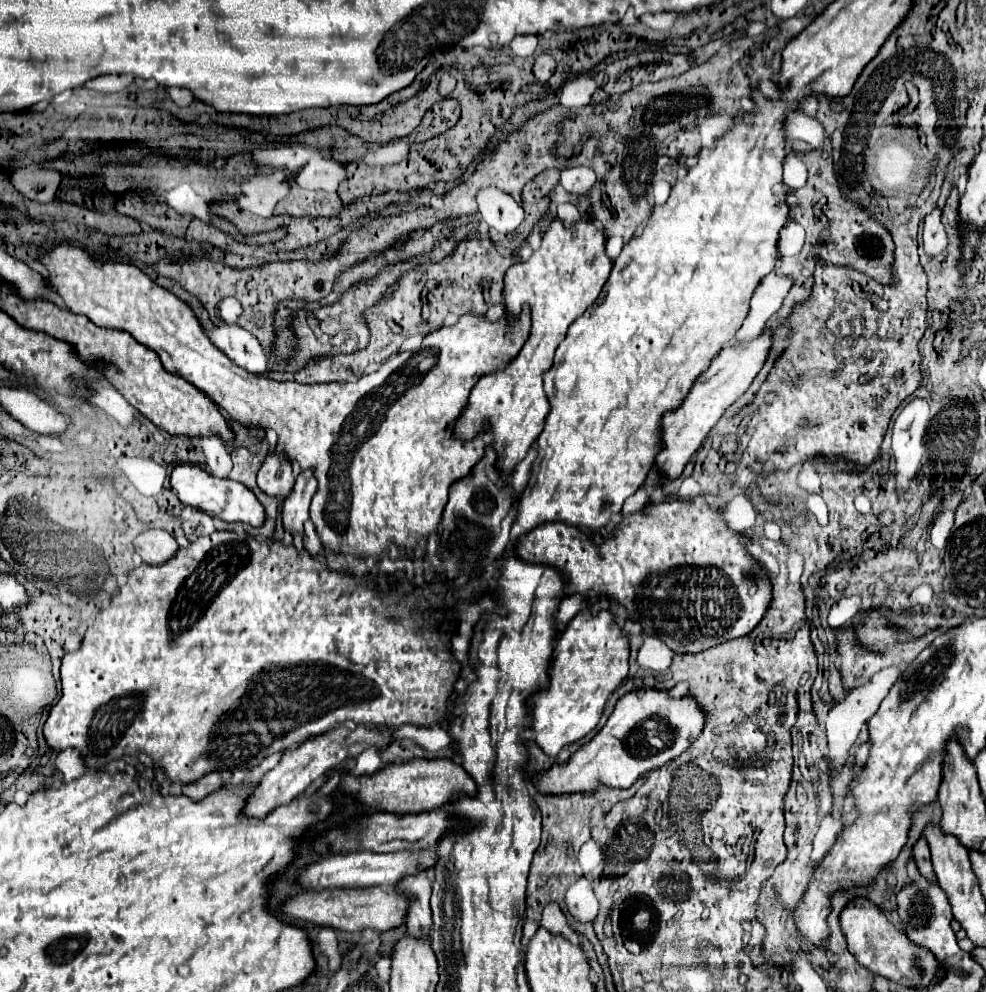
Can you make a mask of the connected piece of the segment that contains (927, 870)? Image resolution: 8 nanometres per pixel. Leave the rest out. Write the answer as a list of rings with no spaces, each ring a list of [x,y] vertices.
[[[924,838],[914,846],[914,862],[916,862],[916,866],[918,866],[920,874],[922,874],[930,884],[934,884],[934,882],[936,882],[936,874],[934,874],[934,870],[932,870],[928,842],[926,842]]]

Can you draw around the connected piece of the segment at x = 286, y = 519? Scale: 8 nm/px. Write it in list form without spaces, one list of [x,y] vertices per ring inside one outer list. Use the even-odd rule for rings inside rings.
[[[306,468],[296,476],[296,484],[282,504],[282,522],[292,536],[304,534],[302,524],[310,518],[308,512],[314,492],[316,492],[316,478],[312,468]]]

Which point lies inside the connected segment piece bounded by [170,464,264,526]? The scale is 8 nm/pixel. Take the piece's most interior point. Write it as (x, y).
(233, 502)

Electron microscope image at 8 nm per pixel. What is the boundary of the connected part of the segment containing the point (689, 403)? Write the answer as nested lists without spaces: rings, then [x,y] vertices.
[[[762,330],[750,342],[736,342],[724,348],[714,358],[712,366],[696,380],[696,386],[692,386],[684,404],[678,410],[674,410],[674,414],[664,414],[664,450],[656,456],[654,462],[654,466],[660,466],[662,474],[666,474],[668,478],[678,478],[682,474],[682,470],[696,454],[698,446],[708,436],[708,432],[716,426],[720,416],[726,412],[726,408],[748,390],[756,374],[762,370],[770,348],[772,348],[770,330]]]

